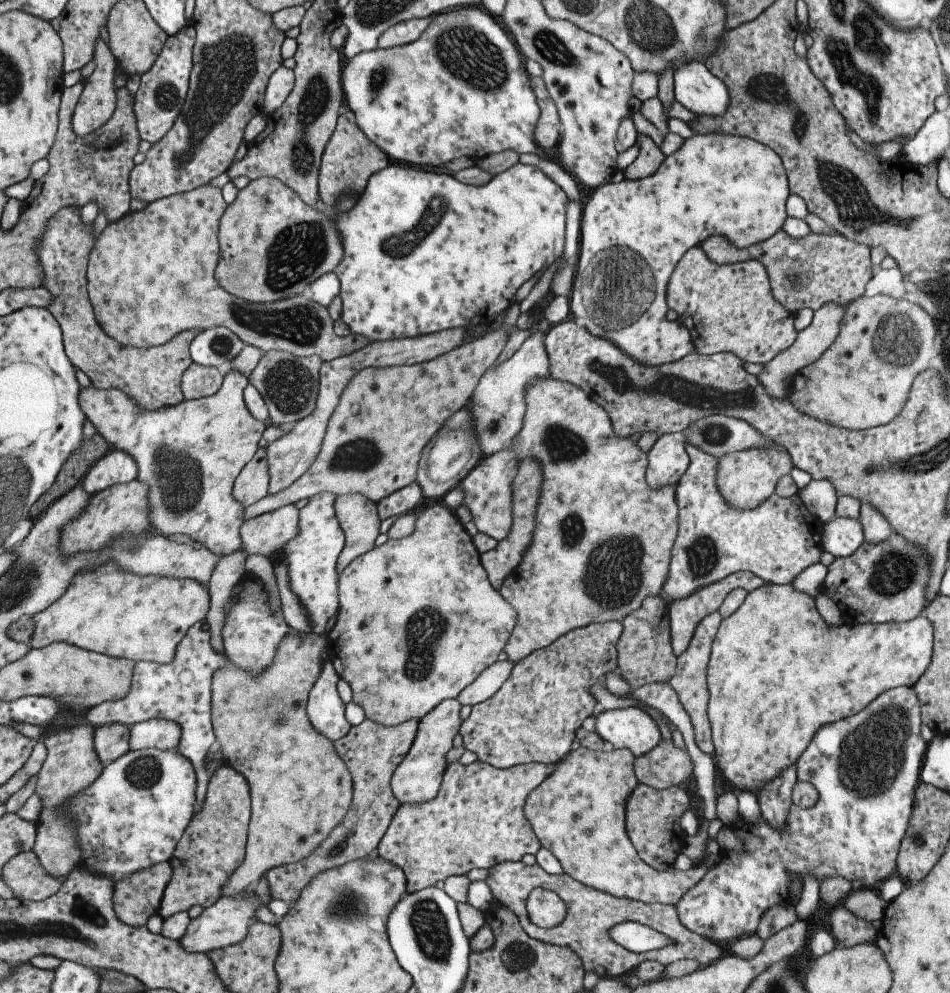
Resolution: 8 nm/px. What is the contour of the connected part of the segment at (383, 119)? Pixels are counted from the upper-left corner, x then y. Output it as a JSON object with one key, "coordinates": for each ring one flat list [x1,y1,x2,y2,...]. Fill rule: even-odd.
{"coordinates":[[459,7,456,10,444,12,440,16,432,16,428,28,414,42,402,46,388,47,387,49,376,48,353,56,342,69,343,98,350,111,354,113,358,128,361,128,362,132,372,142,376,143,378,148,381,148,394,162,404,162,404,164,409,164,413,167,434,166,436,168,436,166,442,166,442,164,446,164,446,162,450,162,454,158,460,158,460,156,468,156,468,159,472,156,472,159,477,160,506,149,518,151,519,154,528,152,528,154,535,153,538,156,542,156,542,150,538,148,534,138,534,131,540,118,541,110,534,91,530,86,531,76,524,66,525,63,519,48,512,42,512,38,508,38,505,35,502,26,496,22,495,18,490,17,490,14,487,12,482,12,478,7],[458,28,460,28,460,80,458,80],[442,50,444,50,444,58,446,58,446,70,442,70,442,58,440,58]]}

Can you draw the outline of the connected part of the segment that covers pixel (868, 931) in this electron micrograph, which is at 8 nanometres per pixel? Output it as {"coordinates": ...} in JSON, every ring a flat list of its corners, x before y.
{"coordinates":[[842,905,832,909,830,927,838,947,853,947,864,943,874,943,877,936,873,924,854,916]]}

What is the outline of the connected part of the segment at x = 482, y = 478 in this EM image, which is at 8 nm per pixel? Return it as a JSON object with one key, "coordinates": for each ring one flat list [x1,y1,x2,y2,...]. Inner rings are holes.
{"coordinates":[[500,450,490,456,484,456,462,480,465,498,461,505,466,505,471,512,471,520,482,534,491,536,498,541,506,538,513,523,513,480,520,461,515,452]]}

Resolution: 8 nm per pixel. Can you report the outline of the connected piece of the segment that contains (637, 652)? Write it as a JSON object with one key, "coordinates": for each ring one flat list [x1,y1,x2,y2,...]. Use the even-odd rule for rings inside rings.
{"coordinates":[[658,596,646,597,640,607,621,620,623,631,617,642,617,671,632,690,648,683,668,683,674,676,678,657,673,653,669,639,667,608]]}

